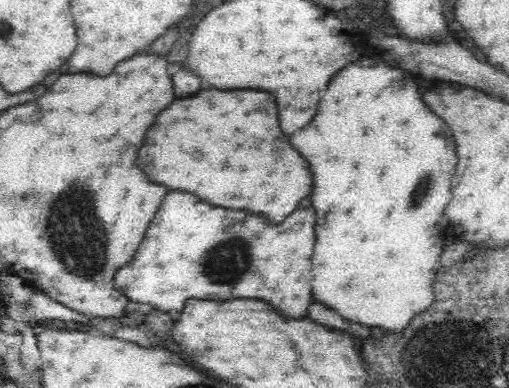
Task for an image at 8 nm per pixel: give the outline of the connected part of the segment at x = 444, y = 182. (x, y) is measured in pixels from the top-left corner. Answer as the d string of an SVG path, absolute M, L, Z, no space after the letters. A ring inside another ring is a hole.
M363 56L357 60L357 64L349 64L349 68L341 68L333 80L329 80L329 88L325 88L325 94L321 96L321 104L317 106L317 116L301 128L301 132L295 132L289 140L291 144L305 156L305 160L311 166L313 172L313 206L317 212L317 244L315 244L315 256L313 256L313 296L319 302L325 302L329 308L337 310L343 318L365 324L365 326L383 326L385 330L399 330L405 324L409 324L413 318L425 312L433 300L431 289L440 266L441 254L444 246L440 244L441 228L444 220L444 212L452 196L451 176L455 170L437 170L437 168L455 168L457 166L457 144L453 144L453 132L449 132L449 124L435 116L429 106L421 100L421 94L417 90L417 84L399 68L391 68L385 62L381 62L379 56Z

